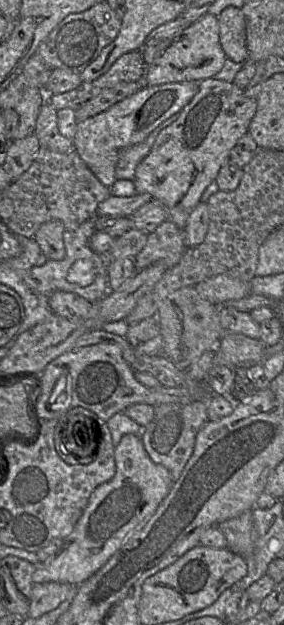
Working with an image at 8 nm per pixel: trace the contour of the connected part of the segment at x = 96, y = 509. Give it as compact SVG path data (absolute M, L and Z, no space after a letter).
M124 435L114 448L113 478L91 493L87 506L73 531L63 539L62 549L32 575L36 583L67 583L75 586L86 582L111 556L155 513L169 493L174 480L162 465L154 463L145 451L140 436Z

